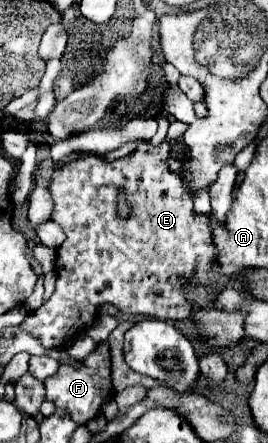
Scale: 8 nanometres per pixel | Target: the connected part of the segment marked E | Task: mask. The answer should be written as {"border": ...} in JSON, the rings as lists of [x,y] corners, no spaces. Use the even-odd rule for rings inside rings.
{"border":[[[142,141],[136,153],[112,163],[106,163],[102,155],[86,153],[70,161],[68,165],[56,167],[50,183],[50,193],[56,201],[54,221],[66,233],[66,241],[58,249],[56,259],[56,291],[52,293],[50,301],[46,301],[36,313],[30,313],[22,323],[22,329],[34,335],[46,351],[62,347],[66,345],[66,341],[76,339],[82,333],[82,327],[84,331],[90,329],[96,317],[98,303],[110,303],[126,315],[142,313],[162,321],[182,321],[190,315],[190,305],[178,289],[176,275],[188,273],[202,277],[204,281],[214,281],[212,269],[216,267],[216,249],[210,241],[210,221],[206,215],[192,213],[192,197],[180,181],[178,173],[170,171],[164,165],[166,157],[170,157],[170,143],[164,141],[162,145],[152,147],[148,141]],[[122,187],[132,205],[130,219],[120,219],[116,215],[116,197]]]}

